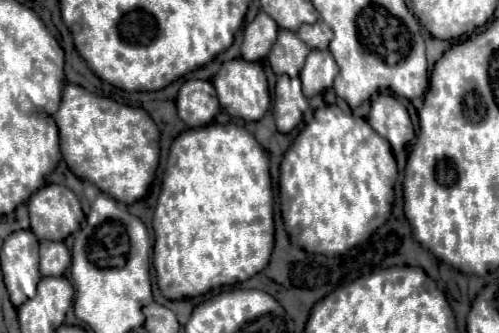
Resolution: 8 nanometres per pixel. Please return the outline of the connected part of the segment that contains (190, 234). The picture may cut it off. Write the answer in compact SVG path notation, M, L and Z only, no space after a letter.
M207 125L179 135L169 151L167 171L153 217L155 249L153 267L157 285L167 299L185 299L207 293L211 287L243 283L263 271L273 251L273 191L269 175L269 155L247 129L227 125Z

